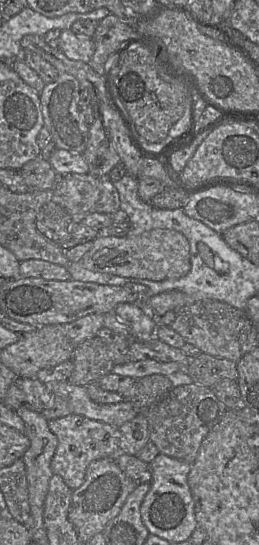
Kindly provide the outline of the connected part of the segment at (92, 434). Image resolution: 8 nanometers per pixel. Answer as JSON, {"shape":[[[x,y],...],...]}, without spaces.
{"shape":[[[69,414],[48,421],[48,426],[58,439],[58,445],[51,461],[52,472],[59,475],[71,490],[75,490],[83,484],[86,470],[92,461],[115,458],[118,453],[121,453],[119,452],[119,429],[107,423],[82,415]]]}

